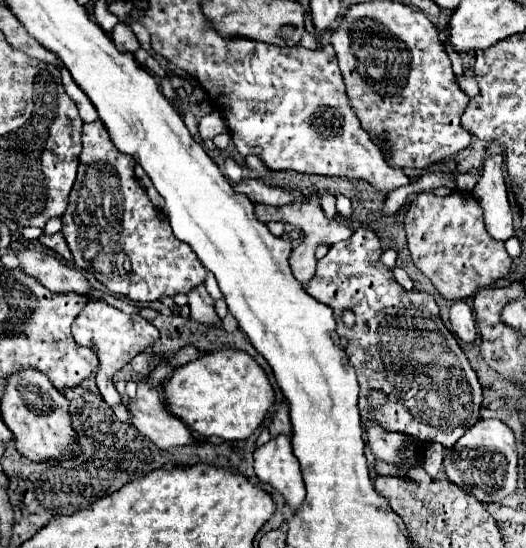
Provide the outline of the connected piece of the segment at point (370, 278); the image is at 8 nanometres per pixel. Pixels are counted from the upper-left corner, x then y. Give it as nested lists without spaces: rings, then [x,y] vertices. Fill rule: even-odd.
[[[353,230],[349,240],[337,242],[329,248],[329,252],[317,262],[315,276],[303,284],[305,292],[315,300],[331,306],[337,318],[337,334],[349,340],[345,352],[351,368],[359,376],[359,408],[363,422],[375,420],[389,432],[405,432],[421,442],[439,442],[451,448],[477,420],[481,408],[481,384],[477,374],[469,366],[467,356],[461,352],[455,336],[445,328],[439,316],[439,308],[431,294],[405,290],[401,288],[391,270],[379,264],[381,242],[371,230]],[[349,308],[355,312],[355,328],[347,330],[341,324],[341,312]],[[369,388],[381,388],[389,394],[389,404],[379,410],[367,410],[365,396]]]

